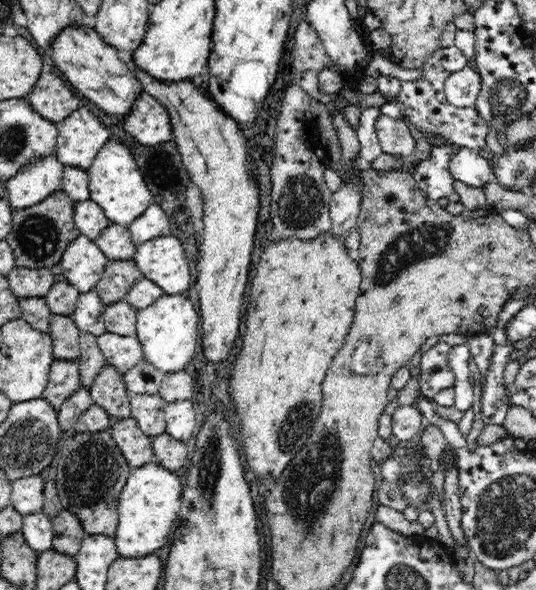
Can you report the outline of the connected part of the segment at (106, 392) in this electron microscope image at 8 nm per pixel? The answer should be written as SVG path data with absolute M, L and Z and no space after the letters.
M106 363L89 389L93 403L119 419L131 416L130 395L123 377L124 374Z

